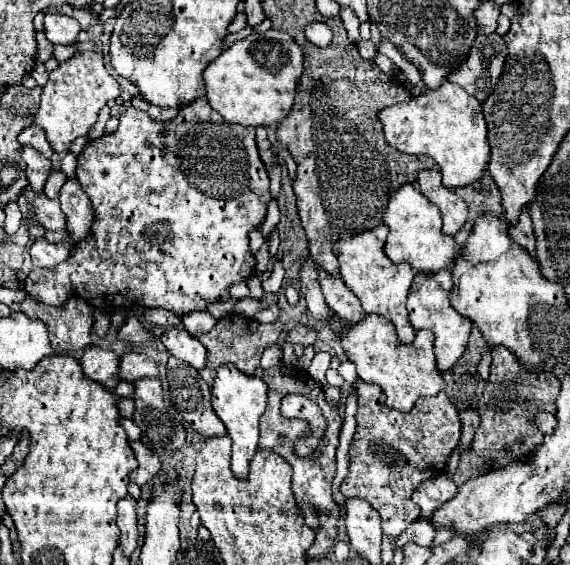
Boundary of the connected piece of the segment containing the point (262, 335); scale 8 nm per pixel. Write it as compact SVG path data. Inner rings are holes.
M228 314L224 318L220 318L210 332L198 334L198 340L208 348L208 364L204 366L204 370L200 370L200 376L206 378L206 382L212 386L216 370L224 364L234 364L240 372L252 376L256 366L260 364L260 356L262 356L264 348L274 346L280 338L280 332L282 332L282 322L260 324L252 318L238 316L238 314Z

